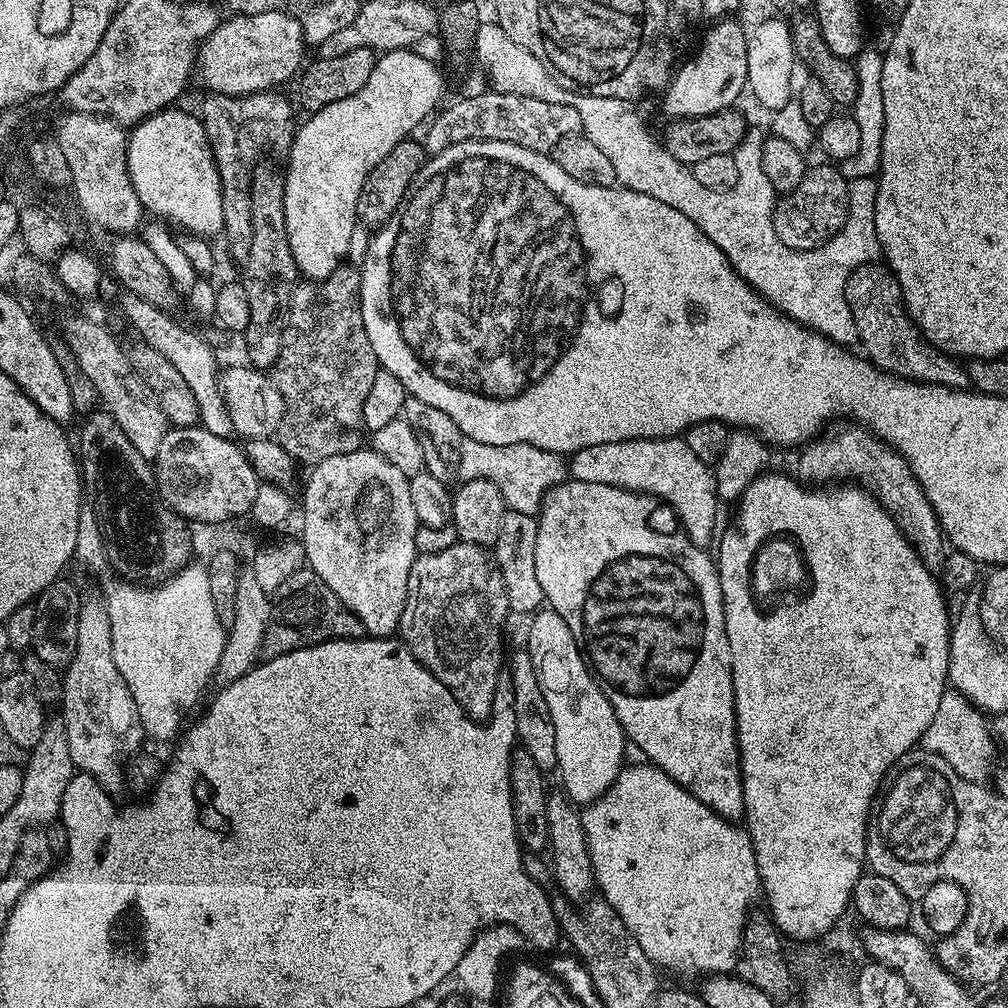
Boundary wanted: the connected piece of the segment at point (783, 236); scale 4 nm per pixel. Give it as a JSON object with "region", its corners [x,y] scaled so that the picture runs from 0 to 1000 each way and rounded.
{"region":[[[821,161],[816,162],[810,163],[807,167],[805,164],[799,170],[796,181],[792,181],[792,185],[788,185],[788,188],[777,191],[771,197],[770,206],[766,210],[768,232],[772,232],[774,241],[780,244],[791,246],[792,248],[811,246],[813,242],[818,242],[828,230],[833,229],[833,225],[839,220],[841,215],[841,180],[837,178],[832,166],[826,165]]]}

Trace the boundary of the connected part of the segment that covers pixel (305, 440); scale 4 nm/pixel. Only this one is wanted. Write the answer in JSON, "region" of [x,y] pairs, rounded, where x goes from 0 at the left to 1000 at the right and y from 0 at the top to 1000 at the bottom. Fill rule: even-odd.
{"region":[[[338,264],[333,266],[321,278],[295,281],[294,287],[290,290],[290,299],[286,302],[284,320],[278,330],[278,350],[272,362],[272,370],[274,369],[272,380],[282,396],[282,414],[278,420],[276,438],[279,443],[287,449],[291,457],[298,459],[299,456],[304,462],[311,462],[316,459],[317,456],[327,454],[329,451],[341,451],[358,443],[357,429],[359,430],[360,400],[363,399],[363,393],[367,390],[367,383],[372,381],[375,368],[373,352],[367,343],[367,335],[363,335],[363,327],[357,311],[355,297],[357,292],[357,267],[353,264],[350,264],[350,266],[345,265]]]}

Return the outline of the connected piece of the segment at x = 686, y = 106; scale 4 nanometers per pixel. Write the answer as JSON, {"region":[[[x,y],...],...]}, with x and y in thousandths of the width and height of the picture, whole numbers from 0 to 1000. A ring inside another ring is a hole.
{"region":[[[714,18],[698,36],[694,49],[670,68],[669,74],[663,80],[663,86],[658,88],[659,111],[663,117],[678,117],[680,115],[703,115],[727,106],[726,103],[734,94],[739,94],[742,82],[742,32],[730,21],[730,18]]]}

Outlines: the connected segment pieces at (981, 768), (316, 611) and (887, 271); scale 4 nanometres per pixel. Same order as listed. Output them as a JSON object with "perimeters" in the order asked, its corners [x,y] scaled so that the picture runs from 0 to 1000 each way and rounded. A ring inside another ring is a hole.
{"perimeters":[[[[938,685],[935,696],[931,696],[931,704],[923,720],[919,720],[919,728],[915,735],[918,746],[931,748],[954,772],[962,776],[976,774],[985,769],[984,753],[988,750],[989,735],[978,713],[977,707],[954,688],[947,685]]],[[[306,562],[288,569],[274,587],[269,588],[270,612],[262,630],[263,652],[288,649],[297,643],[307,643],[324,635],[359,635],[363,628],[355,609],[342,603],[334,589]]],[[[858,260],[846,265],[841,271],[839,280],[839,300],[843,304],[843,312],[847,312],[849,324],[848,336],[853,337],[856,352],[864,357],[869,364],[884,373],[894,373],[897,377],[909,377],[913,381],[938,381],[939,385],[959,386],[962,378],[957,362],[951,356],[942,354],[938,349],[932,349],[918,337],[916,331],[903,318],[897,308],[895,288],[887,276],[884,266],[873,260]]]]}

